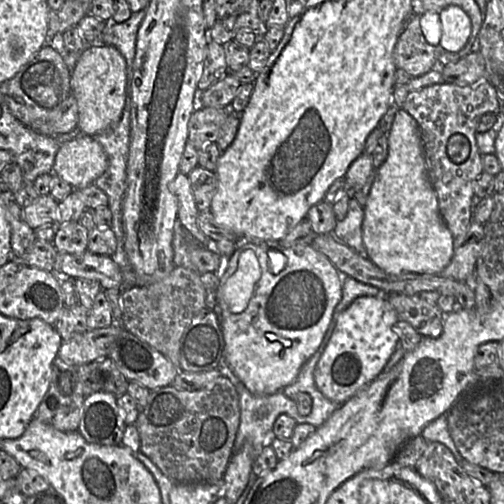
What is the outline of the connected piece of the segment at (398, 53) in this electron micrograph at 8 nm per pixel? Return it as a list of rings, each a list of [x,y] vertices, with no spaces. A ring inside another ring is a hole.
[[[411,14],[398,36],[393,59],[396,68],[403,69],[411,77],[421,76],[430,70],[441,69],[462,57],[458,52],[427,44],[420,34],[419,15]]]

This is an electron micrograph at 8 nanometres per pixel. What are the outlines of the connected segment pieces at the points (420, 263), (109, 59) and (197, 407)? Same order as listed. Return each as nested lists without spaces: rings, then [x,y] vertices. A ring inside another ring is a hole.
[[[400,109],[388,136],[388,155],[376,169],[364,210],[365,256],[389,274],[439,275],[453,256],[454,237],[444,223],[428,179],[421,135],[415,119]]]
[[[113,46],[86,47],[71,73],[71,88],[79,112],[80,134],[94,137],[119,122],[127,96],[127,66],[124,57]]]
[[[220,376],[210,386],[198,391],[179,390],[173,385],[150,390],[148,402],[140,410],[134,426],[140,438],[140,452],[146,455],[175,483],[217,483],[222,480],[234,454],[240,424],[239,395],[234,383]]]

